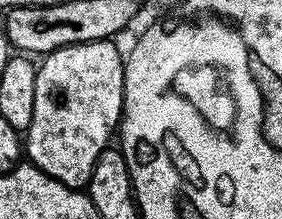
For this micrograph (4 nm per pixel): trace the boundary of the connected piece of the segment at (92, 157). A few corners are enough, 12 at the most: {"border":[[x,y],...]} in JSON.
{"border":[[109,39],[40,60],[27,159],[88,188],[125,109]]}

